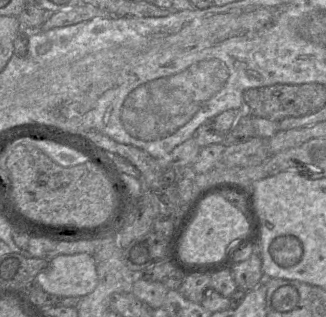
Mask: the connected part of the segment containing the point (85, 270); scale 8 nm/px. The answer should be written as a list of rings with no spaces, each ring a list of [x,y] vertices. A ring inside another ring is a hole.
[[[88,253],[58,255],[37,274],[35,282],[45,292],[59,298],[84,297],[98,283],[94,257]]]

